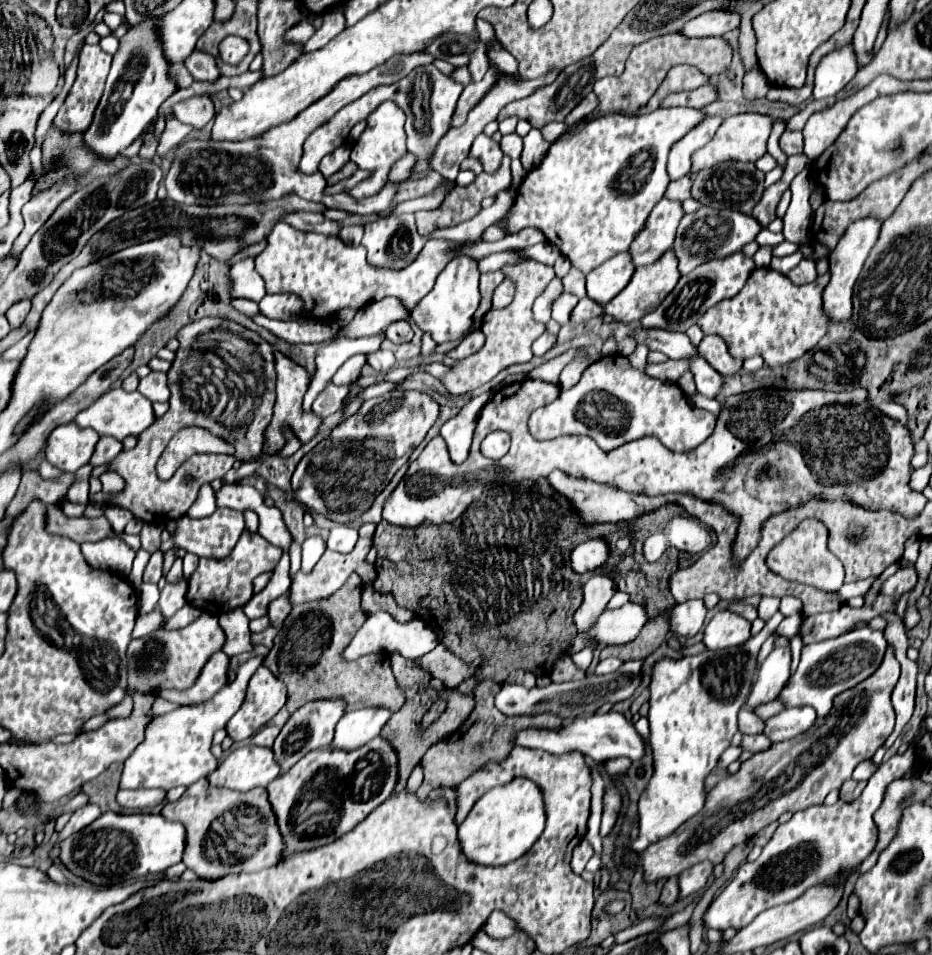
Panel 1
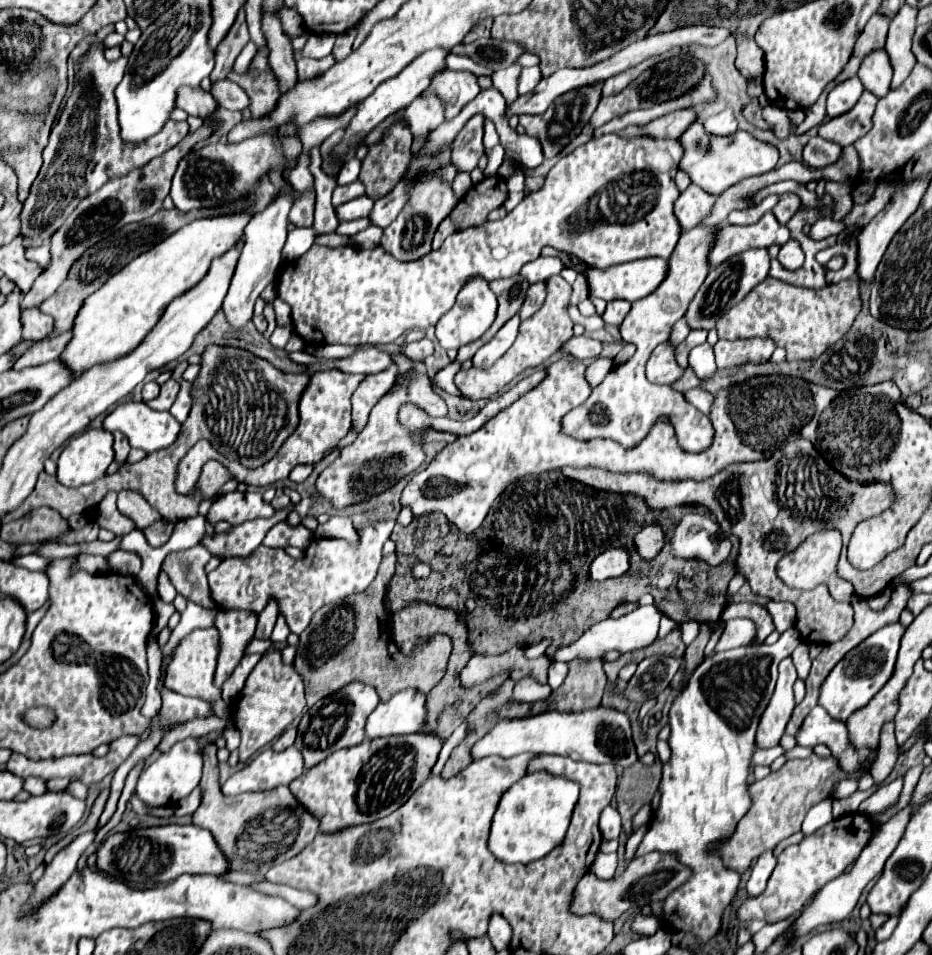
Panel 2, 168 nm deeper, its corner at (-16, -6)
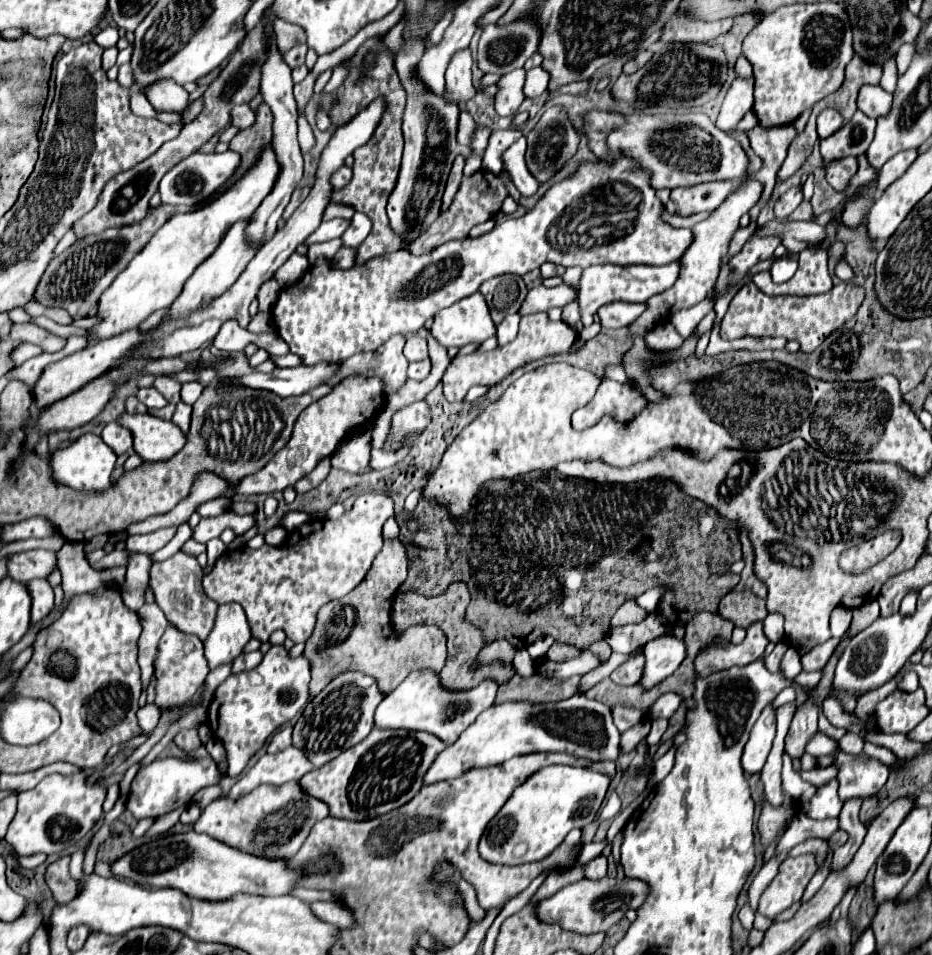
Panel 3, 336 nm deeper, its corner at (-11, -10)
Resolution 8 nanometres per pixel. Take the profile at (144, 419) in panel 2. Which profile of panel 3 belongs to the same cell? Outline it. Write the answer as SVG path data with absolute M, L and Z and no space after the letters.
M123 412L119 424L127 426L133 434L133 450L143 460L169 460L185 444L185 434L169 420L151 414Z

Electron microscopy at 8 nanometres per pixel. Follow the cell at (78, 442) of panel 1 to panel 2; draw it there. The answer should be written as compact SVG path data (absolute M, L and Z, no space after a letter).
M88 428L80 436L74 436L68 446L62 450L58 458L58 470L56 470L56 480L64 486L82 486L98 480L100 476L106 474L106 468L114 460L114 450L112 450L112 434L106 432L104 428Z

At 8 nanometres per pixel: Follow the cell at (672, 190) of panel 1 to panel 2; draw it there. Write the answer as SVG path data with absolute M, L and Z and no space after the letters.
M694 120L682 134L680 144L684 148L684 156L680 160L680 170L684 170L690 180L706 190L708 194L720 196L726 188L740 182L742 178L760 176L764 172L770 172L778 162L778 150L772 144L760 142L754 136L750 136L744 130L738 130L728 136L712 136L704 130L700 120Z

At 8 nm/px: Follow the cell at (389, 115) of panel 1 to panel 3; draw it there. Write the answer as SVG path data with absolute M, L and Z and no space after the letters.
M327 220L327 222L321 222L321 226L311 236L307 236L305 244L315 244L315 242L325 242L325 240L339 238L347 230L347 224L351 224L351 220Z

